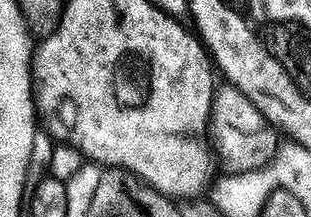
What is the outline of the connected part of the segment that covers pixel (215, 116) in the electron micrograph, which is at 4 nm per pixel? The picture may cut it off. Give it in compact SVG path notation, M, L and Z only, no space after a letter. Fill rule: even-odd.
M226 85L217 92L214 110L210 116L209 134L216 148L217 158L227 172L232 175L244 174L249 171L265 171L268 167L265 147L277 148L280 143L280 132L264 117L259 107L254 107L235 88Z

